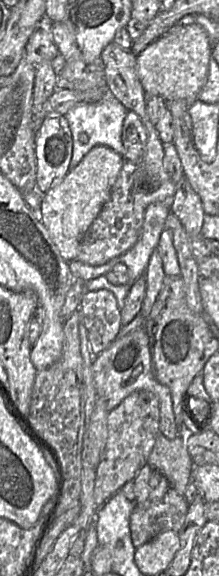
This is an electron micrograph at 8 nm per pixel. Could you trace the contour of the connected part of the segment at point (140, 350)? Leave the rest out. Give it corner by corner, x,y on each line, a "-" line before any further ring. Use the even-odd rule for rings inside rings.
139,326
127,335
116,338
98,356
95,356
92,370
96,391
105,400
110,412
133,392
150,391
159,399
160,423
159,431
168,439
180,435
180,427
176,422
170,389
157,381
153,374
149,336
143,326

